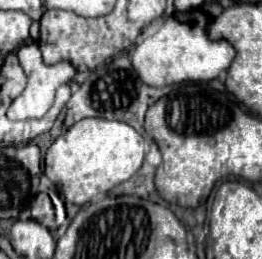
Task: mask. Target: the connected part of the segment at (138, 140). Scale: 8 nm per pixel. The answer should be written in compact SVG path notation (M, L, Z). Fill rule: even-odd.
M97 117L81 119L47 149L45 175L57 189L61 189L65 201L85 205L97 197L97 191L107 193L115 185L133 177L143 165L143 155L145 139L131 125Z

